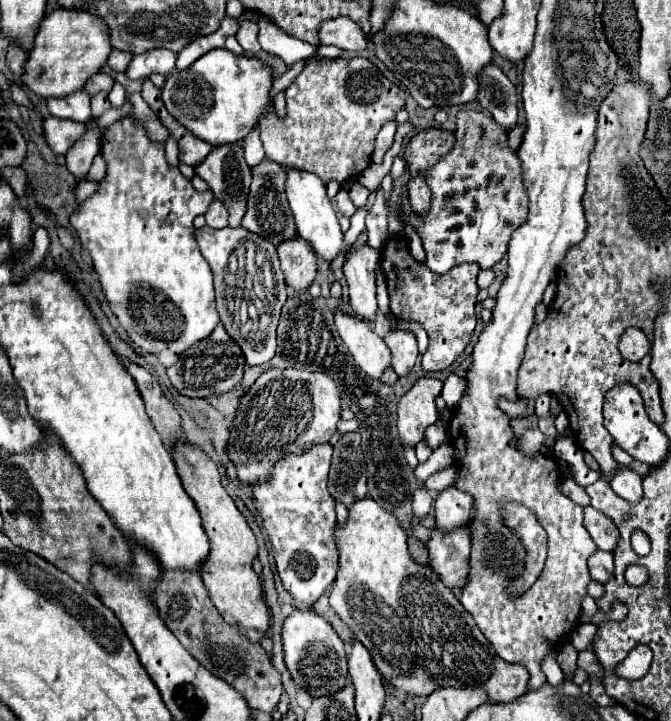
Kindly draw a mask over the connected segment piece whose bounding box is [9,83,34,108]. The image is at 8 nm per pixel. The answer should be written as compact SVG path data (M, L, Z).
M9 83L9 93L11 93L11 98L16 104L25 106L27 108L34 106L26 91L17 84Z

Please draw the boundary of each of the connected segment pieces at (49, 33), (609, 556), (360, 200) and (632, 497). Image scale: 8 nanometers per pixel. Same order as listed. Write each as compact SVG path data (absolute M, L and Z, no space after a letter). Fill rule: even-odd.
M59 7L39 25L39 37L25 63L23 83L39 97L67 97L81 91L89 77L99 73L113 51L109 27L99 15Z
M595 551L591 555L591 561L587 561L587 565L593 581L599 581L601 585L605 585L613 575L613 553Z
M353 183L351 189L349 189L349 195L351 195L351 201L355 203L355 207L363 207L367 197L369 197L369 193L371 191L367 187L363 187L361 183Z
M619 469L611 481L613 491L629 501L629 503L639 503L643 499L643 479L639 473L635 473L633 469Z

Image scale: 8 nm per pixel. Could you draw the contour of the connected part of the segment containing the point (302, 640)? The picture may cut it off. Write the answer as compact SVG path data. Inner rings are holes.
M295 609L285 619L283 651L285 651L285 665L287 665L293 681L315 699L323 697L323 695L333 695L349 683L345 645L339 639L339 635L335 633L335 629L313 611Z

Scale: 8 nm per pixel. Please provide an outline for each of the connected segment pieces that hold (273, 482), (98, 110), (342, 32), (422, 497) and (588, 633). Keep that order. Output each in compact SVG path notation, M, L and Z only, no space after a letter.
M315 445L303 455L287 455L275 463L271 479L253 487L255 507L269 533L275 567L293 599L313 605L335 581L339 549L335 539L335 501L327 493L333 447Z
M101 92L91 98L91 110L93 117L101 116L105 111L111 108L108 94Z
M335 17L323 21L319 27L321 45L333 45L345 51L363 51L367 47L367 37L349 17Z
M417 489L417 491L413 493L413 515L419 517L419 519L423 519L423 517L429 513L431 503L433 503L431 495L429 495L425 489Z
M591 623L579 625L579 627L573 629L573 633L571 633L571 645L573 645L577 651L583 651L583 649L591 647L593 637L597 635L595 631L597 631L597 625L591 625Z

